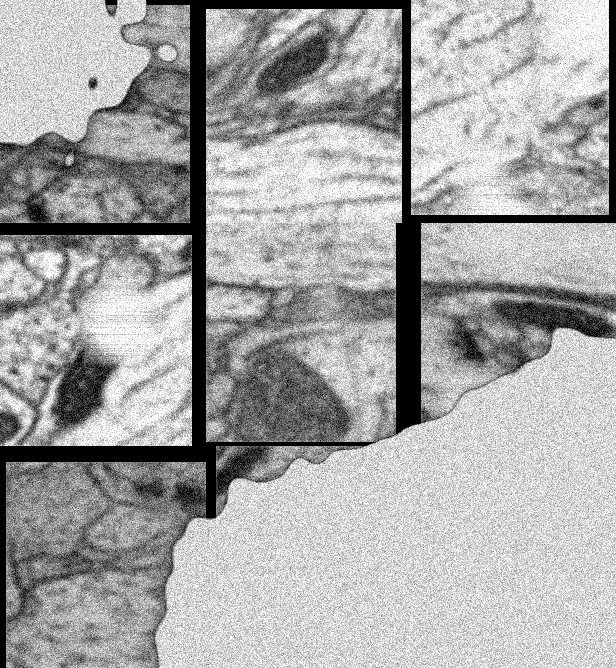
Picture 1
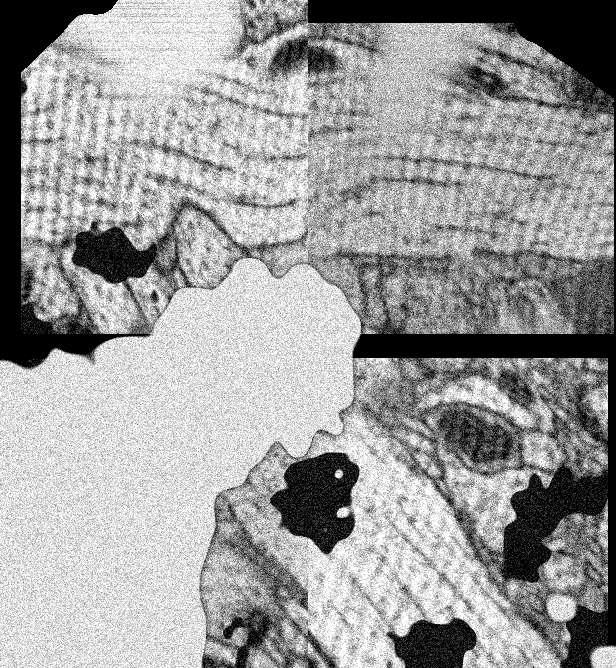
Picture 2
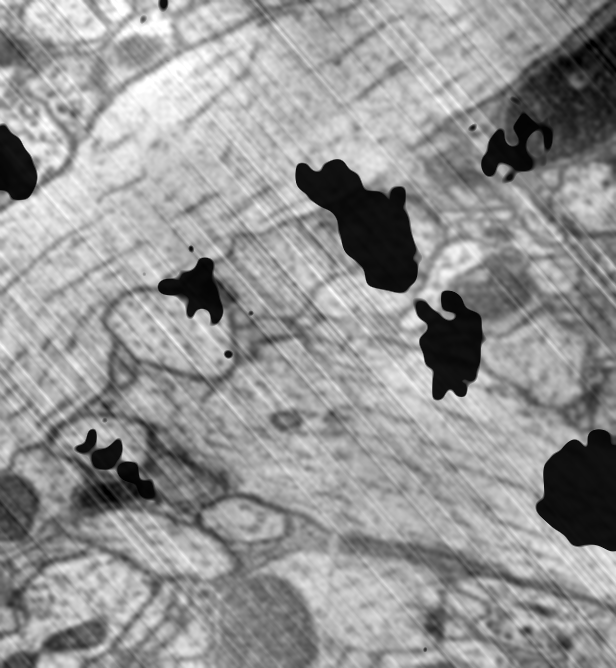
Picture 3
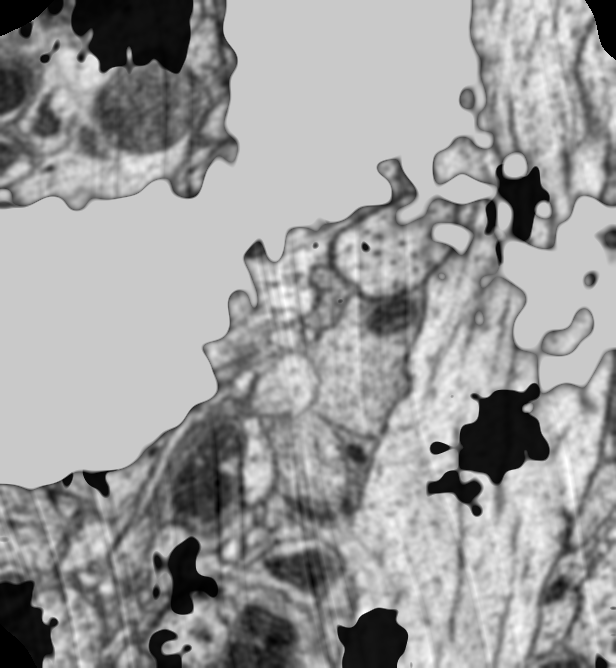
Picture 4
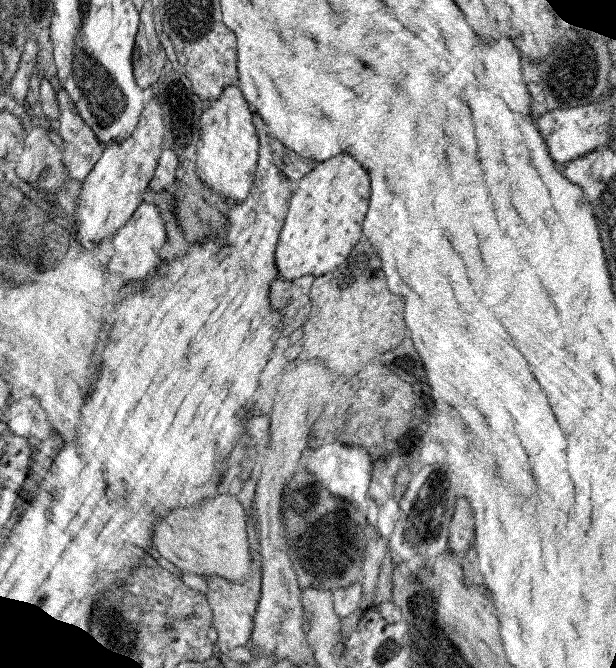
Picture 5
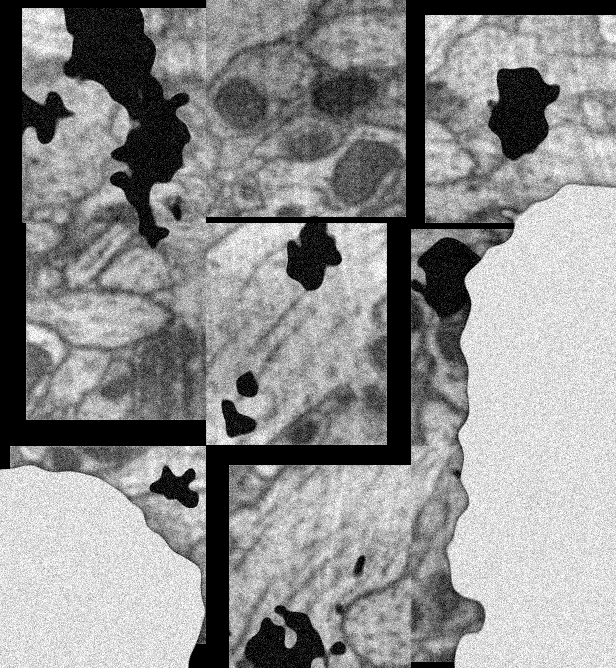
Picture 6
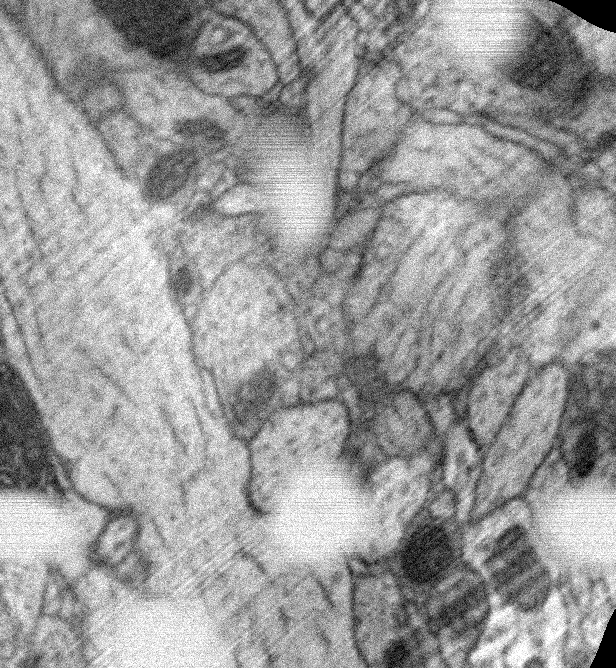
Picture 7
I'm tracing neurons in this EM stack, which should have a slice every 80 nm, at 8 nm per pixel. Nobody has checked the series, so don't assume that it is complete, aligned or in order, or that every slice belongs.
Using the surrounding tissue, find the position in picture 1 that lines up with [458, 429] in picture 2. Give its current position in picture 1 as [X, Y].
[276, 74]

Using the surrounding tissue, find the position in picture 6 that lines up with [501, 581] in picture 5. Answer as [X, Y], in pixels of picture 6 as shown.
[432, 480]

